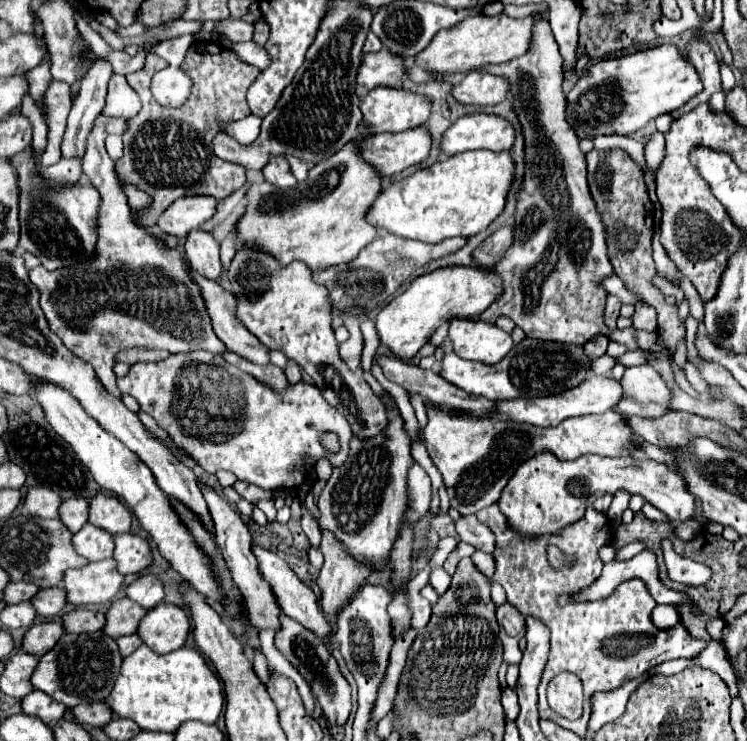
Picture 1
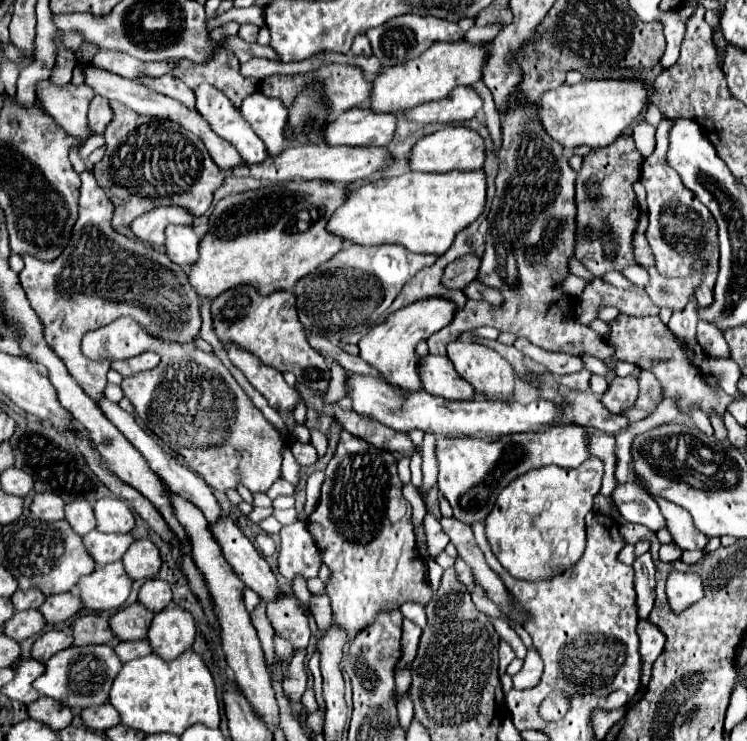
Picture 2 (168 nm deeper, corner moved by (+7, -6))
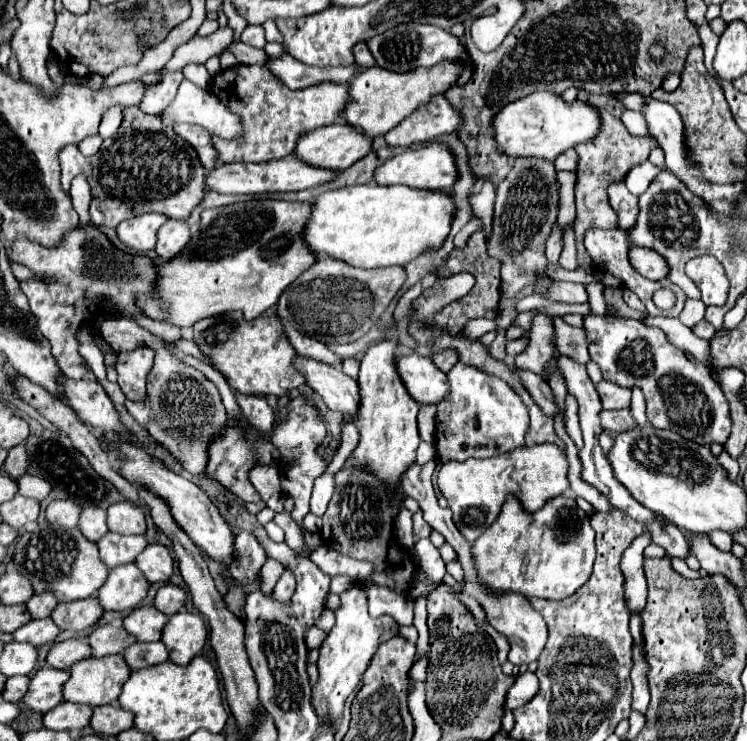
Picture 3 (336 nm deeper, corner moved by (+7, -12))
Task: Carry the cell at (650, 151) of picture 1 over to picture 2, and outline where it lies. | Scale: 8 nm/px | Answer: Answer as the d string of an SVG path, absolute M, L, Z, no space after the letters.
M640 122L634 126L634 142L636 142L636 148L640 150L640 154L646 158L654 152L654 132L656 128L650 126L648 122Z

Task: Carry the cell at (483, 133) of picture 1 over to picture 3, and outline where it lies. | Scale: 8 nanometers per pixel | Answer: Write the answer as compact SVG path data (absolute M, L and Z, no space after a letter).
M428 144L422 146L418 150L406 150L404 154L396 154L394 158L386 160L384 164L380 164L374 170L374 182L380 186L392 186L392 184L402 184L402 186L410 186L410 188L418 188L418 190L450 190L456 182L458 174L456 174L456 166L454 166L454 158L448 150L446 144Z

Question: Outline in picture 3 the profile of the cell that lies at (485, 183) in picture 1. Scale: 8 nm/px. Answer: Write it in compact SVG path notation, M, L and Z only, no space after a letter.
M346 186L324 192L312 202L304 242L314 254L326 254L354 268L408 264L426 250L440 248L454 216L446 192L414 190L408 186Z

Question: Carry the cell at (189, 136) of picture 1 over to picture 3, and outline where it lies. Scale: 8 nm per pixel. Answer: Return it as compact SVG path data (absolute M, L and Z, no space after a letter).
M136 106L126 108L118 132L104 140L94 156L84 156L76 146L66 146L60 150L58 160L62 190L68 196L72 178L78 174L86 176L92 194L90 220L96 226L116 228L122 220L144 212L186 220L206 192L204 168L196 150L172 128L166 128L158 116L148 116Z

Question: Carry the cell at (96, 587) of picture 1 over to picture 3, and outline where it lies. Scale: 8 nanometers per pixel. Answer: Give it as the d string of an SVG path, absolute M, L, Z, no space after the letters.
M124 564L110 570L106 584L98 590L104 610L132 610L148 594L150 582L142 576L136 564Z

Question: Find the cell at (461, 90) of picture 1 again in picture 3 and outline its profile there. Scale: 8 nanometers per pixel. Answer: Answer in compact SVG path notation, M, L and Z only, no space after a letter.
M438 94L432 96L428 104L406 116L384 136L384 140L388 142L388 146L412 146L418 142L430 142L442 134L450 134L456 130L458 124L458 112L442 94Z

